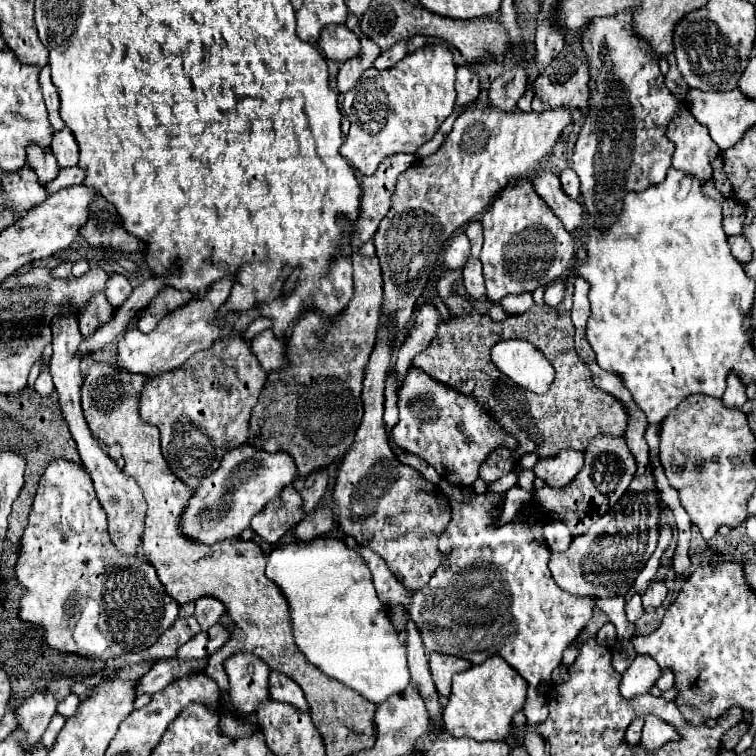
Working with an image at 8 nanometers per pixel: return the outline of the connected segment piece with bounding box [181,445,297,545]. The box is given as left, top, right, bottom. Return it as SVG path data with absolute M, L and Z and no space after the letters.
M241 445L237 449L227 451L219 469L205 477L203 483L193 491L187 507L181 515L181 531L191 541L213 545L227 537L237 537L243 529L249 527L251 519L267 505L285 485L295 483L295 463L291 455L281 453L265 453L261 449Z

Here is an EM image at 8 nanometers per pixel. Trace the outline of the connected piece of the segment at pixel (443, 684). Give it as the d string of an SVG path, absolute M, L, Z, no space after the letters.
M431 653L429 665L431 665L431 675L433 675L433 681L435 681L435 687L437 687L439 695L443 695L443 697L449 697L451 677L455 673L465 671L465 669L471 667L471 663L467 663L465 659L451 657L451 655L441 655L441 653Z

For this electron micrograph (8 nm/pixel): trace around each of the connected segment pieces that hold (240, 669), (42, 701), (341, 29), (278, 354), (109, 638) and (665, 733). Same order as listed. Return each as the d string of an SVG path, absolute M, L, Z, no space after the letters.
M237 653L231 655L223 663L223 667L231 683L229 697L233 707L245 707L243 711L255 711L259 703L269 699L269 667L267 663L263 663L263 659L251 653Z
M35 693L15 709L17 729L23 729L27 735L25 749L39 745L43 731L47 729L47 723L55 715L55 705L57 699L51 693Z
M331 25L323 29L323 35L319 37L319 49L327 59L343 63L359 53L361 43L359 37L345 25Z
M271 329L263 331L263 337L257 337L257 343L251 345L251 351L257 355L265 371L275 371L285 365L285 341L279 341Z
M65 459L51 461L39 481L29 525L21 537L15 573L25 587L19 603L19 619L39 627L45 633L47 645L61 653L79 651L81 655L103 661L123 653L141 653L175 623L179 613L179 605L163 591L151 563L139 555L123 555L113 545L107 529L107 513L95 495L87 469L81 463Z
M647 717L645 727L643 727L643 739L641 739L641 743L647 749L655 749L673 739L679 739L679 735L671 725L667 725L665 721L661 721L657 717Z

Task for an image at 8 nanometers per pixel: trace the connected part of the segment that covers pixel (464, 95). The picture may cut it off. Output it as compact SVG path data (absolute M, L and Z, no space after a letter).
M459 67L457 69L455 89L457 89L457 105L459 107L469 105L471 101L477 99L481 89L479 89L479 77L477 77L477 73L473 73L473 67Z

